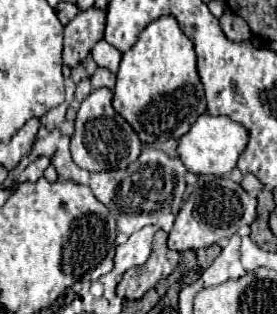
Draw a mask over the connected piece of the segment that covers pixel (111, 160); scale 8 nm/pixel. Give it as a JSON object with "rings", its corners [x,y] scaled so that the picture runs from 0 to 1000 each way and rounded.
{"rings":[[[347,283],[289,334],[274,366],[274,417],[260,430],[253,481],[282,532],[310,545],[383,545],[383,538],[455,538],[513,487],[513,449],[469,392],[426,366],[404,341],[404,290]]]}

